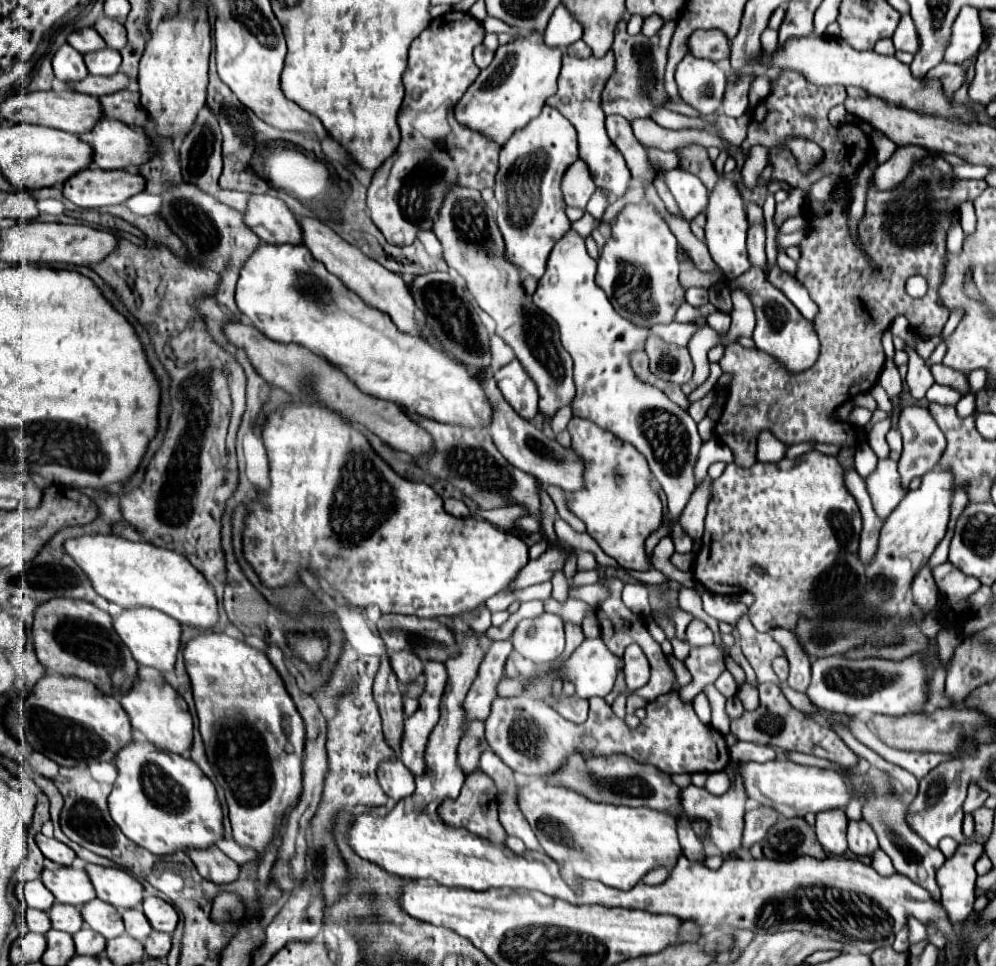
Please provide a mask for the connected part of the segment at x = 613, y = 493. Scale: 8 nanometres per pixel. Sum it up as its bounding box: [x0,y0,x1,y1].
[567,418,663,570]

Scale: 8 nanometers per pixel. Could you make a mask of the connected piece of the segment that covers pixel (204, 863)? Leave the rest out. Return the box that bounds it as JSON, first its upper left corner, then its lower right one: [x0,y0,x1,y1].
[187,846,239,884]

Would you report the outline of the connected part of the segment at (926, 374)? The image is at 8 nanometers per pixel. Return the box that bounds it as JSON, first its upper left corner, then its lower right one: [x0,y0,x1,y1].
[905,346,935,400]

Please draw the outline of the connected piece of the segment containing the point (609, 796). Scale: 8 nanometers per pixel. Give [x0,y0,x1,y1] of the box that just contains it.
[545,754,683,814]

